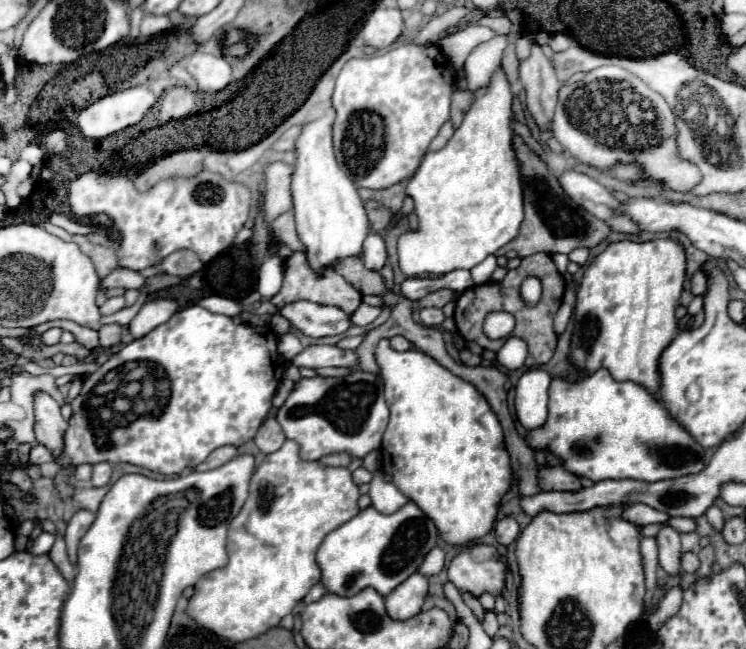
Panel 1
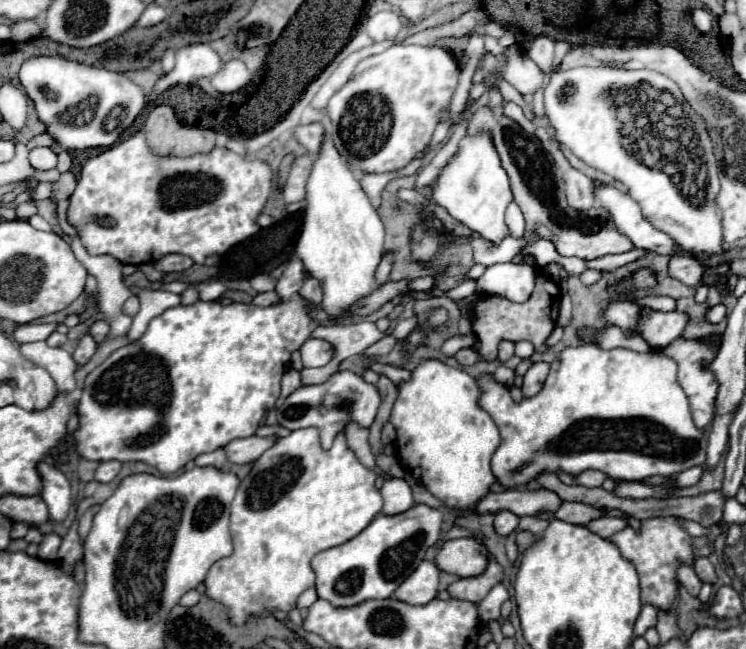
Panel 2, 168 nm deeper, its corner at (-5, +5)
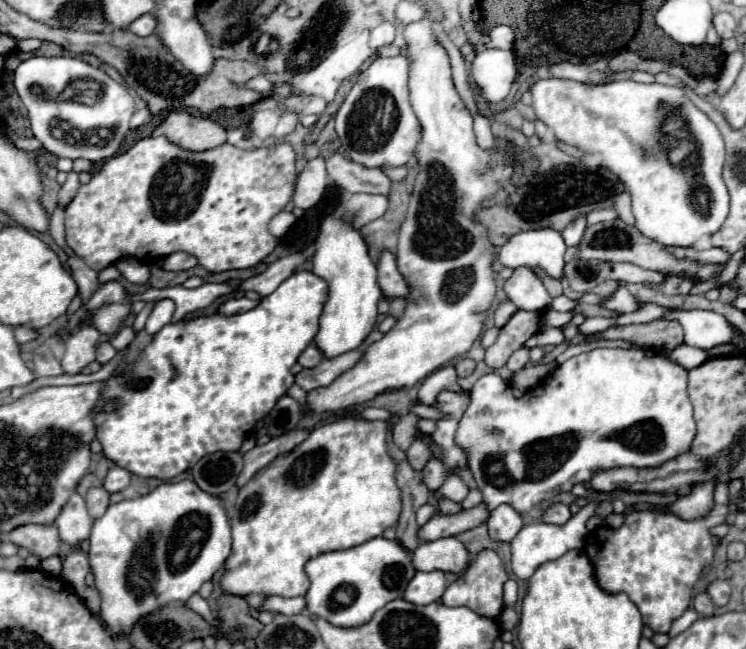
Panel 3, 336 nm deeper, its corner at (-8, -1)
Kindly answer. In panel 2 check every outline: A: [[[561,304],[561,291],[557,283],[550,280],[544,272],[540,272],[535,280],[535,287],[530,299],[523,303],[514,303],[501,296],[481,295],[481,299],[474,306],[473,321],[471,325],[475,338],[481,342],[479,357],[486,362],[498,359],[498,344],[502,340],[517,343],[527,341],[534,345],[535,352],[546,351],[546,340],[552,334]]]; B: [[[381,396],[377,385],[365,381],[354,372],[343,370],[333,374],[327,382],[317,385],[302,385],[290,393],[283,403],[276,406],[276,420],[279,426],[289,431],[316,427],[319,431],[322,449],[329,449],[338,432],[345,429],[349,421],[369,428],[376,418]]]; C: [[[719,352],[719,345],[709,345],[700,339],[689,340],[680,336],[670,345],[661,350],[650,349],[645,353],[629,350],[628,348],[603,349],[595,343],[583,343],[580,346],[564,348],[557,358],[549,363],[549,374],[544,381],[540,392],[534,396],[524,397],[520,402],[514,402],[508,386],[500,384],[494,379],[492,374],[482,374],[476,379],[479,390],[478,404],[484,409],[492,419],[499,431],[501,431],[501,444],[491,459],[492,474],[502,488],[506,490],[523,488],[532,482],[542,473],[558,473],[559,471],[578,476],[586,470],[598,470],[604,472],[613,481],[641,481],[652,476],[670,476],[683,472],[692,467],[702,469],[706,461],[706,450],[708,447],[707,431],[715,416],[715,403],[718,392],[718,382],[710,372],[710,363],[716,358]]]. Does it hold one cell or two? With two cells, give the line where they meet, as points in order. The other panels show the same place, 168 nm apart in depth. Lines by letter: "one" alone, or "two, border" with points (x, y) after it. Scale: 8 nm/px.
A: one
B: one
C: two, border (660, 350), (675, 362), (677, 383), (687, 398), (692, 421), (705, 432)

